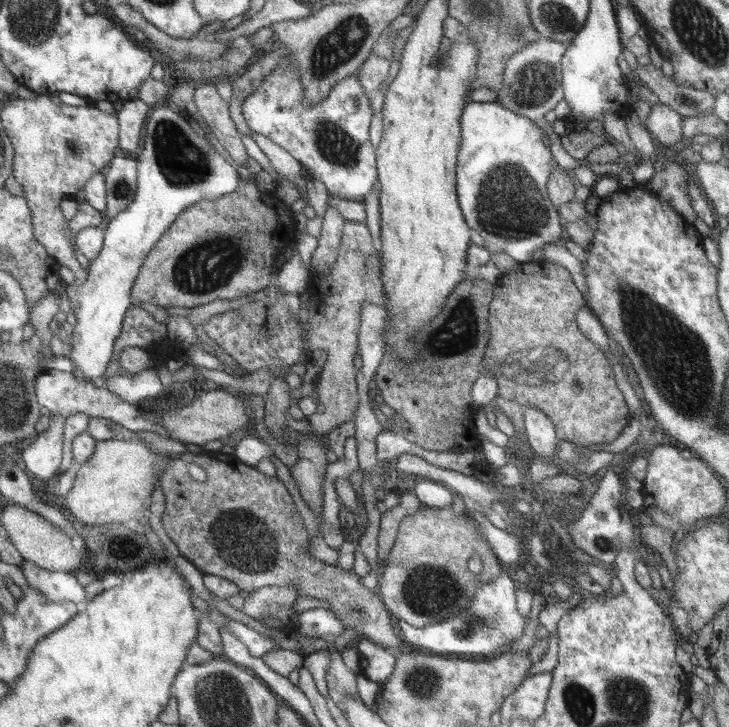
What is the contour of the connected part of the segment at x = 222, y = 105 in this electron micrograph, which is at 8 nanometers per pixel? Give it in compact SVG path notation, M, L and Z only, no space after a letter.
M201 81L194 91L197 112L211 128L220 144L236 164L247 164L249 155L244 147L241 134L230 117L228 102L221 99L216 87L210 81Z

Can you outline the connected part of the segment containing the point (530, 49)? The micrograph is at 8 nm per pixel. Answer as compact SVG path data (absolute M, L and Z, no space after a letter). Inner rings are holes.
M540 38L515 55L510 57L505 67L505 78L495 102L525 117L530 117L534 124L550 132L550 124L544 118L547 112L554 110L560 100L564 100L564 89L561 83L562 57L567 46L555 40Z

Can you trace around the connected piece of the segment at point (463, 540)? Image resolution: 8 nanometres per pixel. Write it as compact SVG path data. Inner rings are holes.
M422 505L411 515L403 518L399 524L398 533L396 533L394 546L386 558L384 572L378 577L377 587L381 600L394 618L404 620L419 629L428 626L428 624L452 618L470 606L471 599L477 594L477 589L481 584L492 582L503 574L497 554L489 542L480 536L476 525L470 515L455 514L452 506L432 508ZM472 557L482 559L481 573L474 573L469 569L468 561Z

